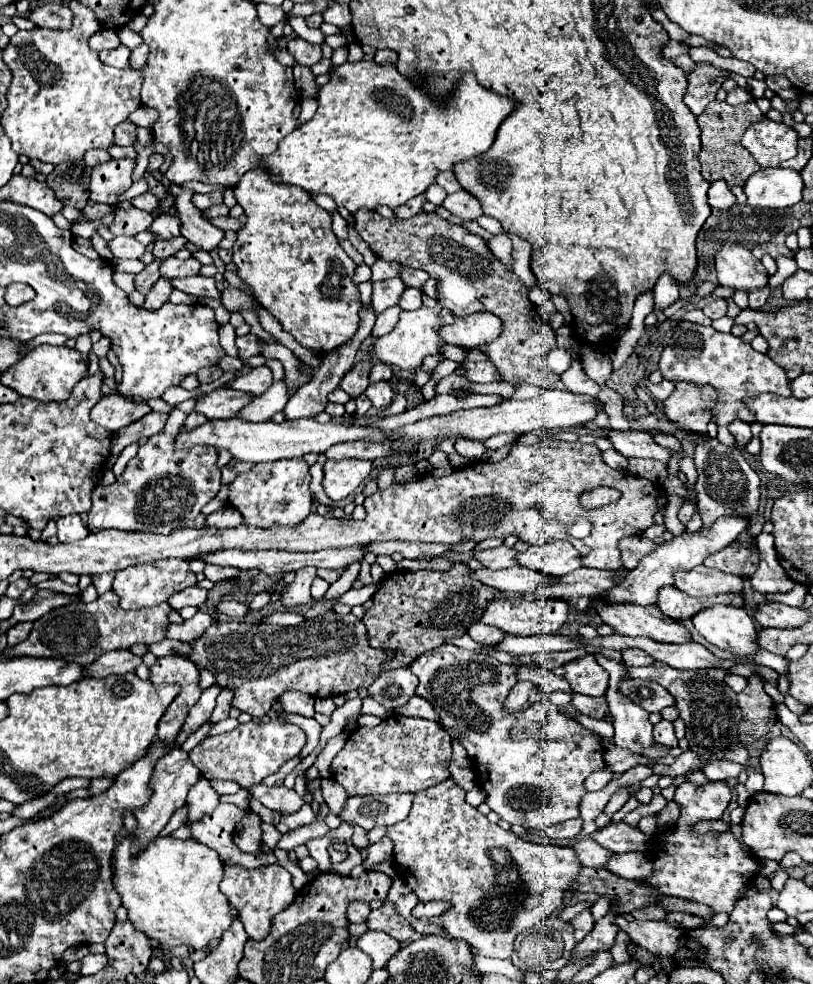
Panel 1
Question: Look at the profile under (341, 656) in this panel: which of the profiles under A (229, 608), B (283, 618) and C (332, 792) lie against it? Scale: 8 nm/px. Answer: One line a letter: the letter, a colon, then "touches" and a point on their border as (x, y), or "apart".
A: touches (229, 618)
B: touches (280, 624)
C: apart

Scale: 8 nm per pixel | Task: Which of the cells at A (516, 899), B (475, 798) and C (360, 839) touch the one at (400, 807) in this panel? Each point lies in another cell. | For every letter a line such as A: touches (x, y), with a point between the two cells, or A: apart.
A: touches (406, 816)
B: apart
C: touches (361, 827)

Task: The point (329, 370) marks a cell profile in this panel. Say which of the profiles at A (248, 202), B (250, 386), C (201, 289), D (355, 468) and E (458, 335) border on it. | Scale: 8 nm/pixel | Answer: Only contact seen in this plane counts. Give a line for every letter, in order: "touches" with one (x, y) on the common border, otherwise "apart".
A: touches (348, 338)
B: apart
C: apart
D: apart
E: apart

